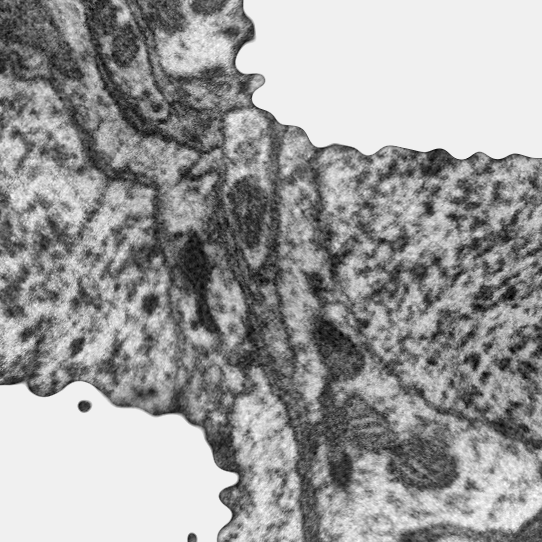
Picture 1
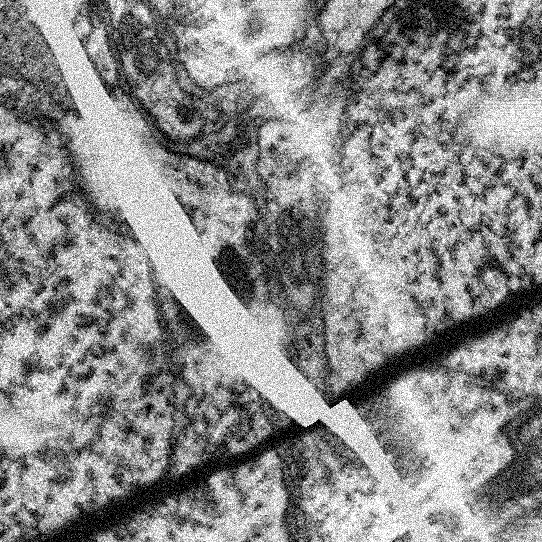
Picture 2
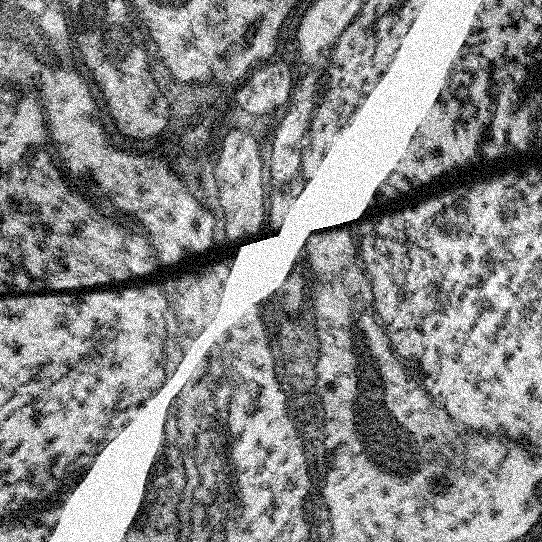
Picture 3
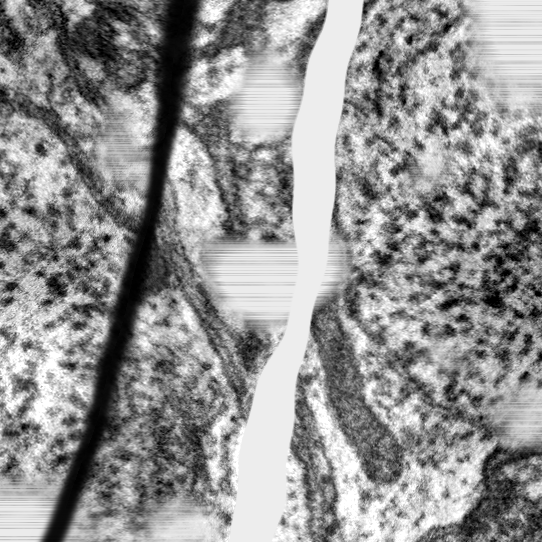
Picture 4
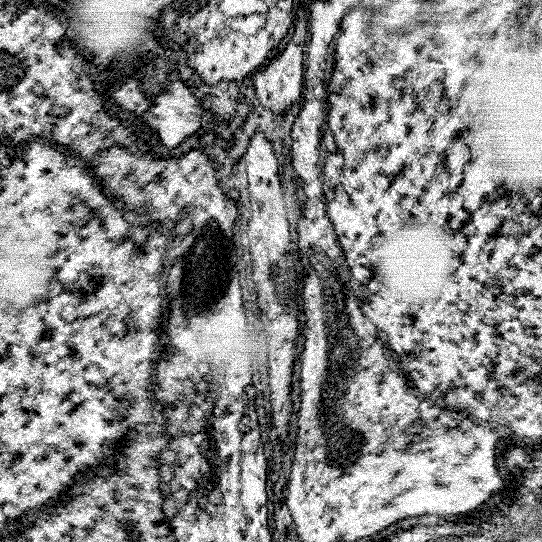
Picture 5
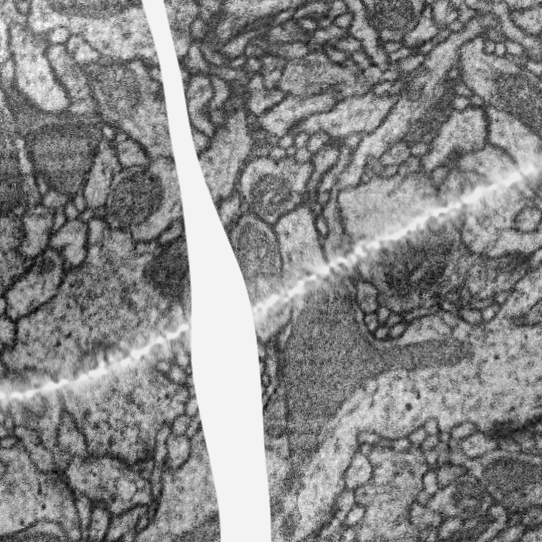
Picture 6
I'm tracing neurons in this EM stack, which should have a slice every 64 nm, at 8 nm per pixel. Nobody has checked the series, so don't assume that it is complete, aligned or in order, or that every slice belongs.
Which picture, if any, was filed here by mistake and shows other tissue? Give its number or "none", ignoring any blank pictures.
6

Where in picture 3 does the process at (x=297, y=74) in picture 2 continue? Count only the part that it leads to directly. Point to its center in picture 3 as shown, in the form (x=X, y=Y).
(x=269, y=87)

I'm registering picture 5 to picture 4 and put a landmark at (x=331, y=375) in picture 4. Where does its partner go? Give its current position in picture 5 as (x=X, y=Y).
(x=330, y=373)

